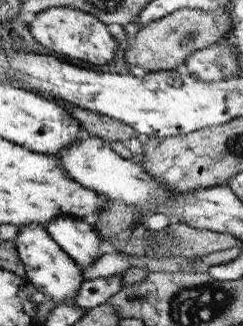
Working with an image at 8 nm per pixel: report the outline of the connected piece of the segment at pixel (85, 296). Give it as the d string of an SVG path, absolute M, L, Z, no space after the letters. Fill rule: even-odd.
M124 273L107 278L84 279L79 292L74 298L75 306L92 309L107 303L114 294L117 294L122 289L121 278L123 278Z

